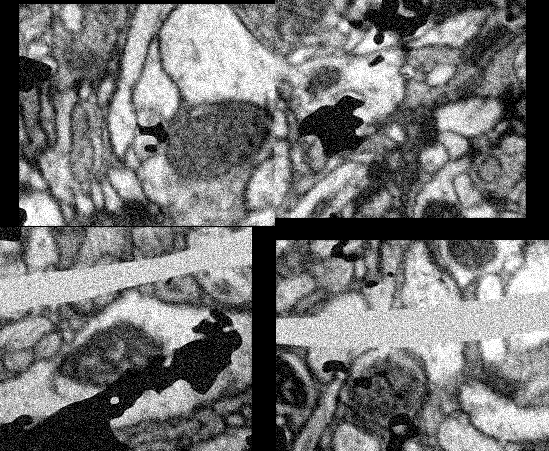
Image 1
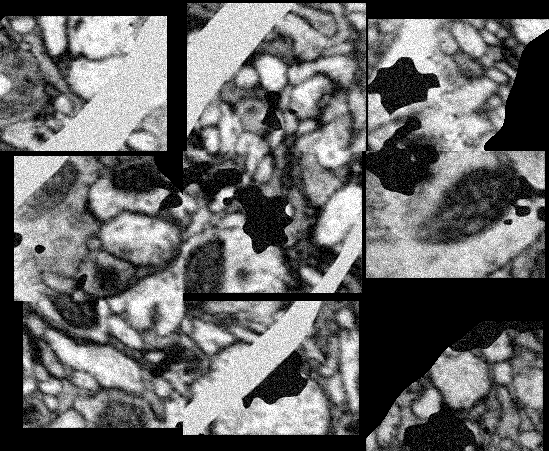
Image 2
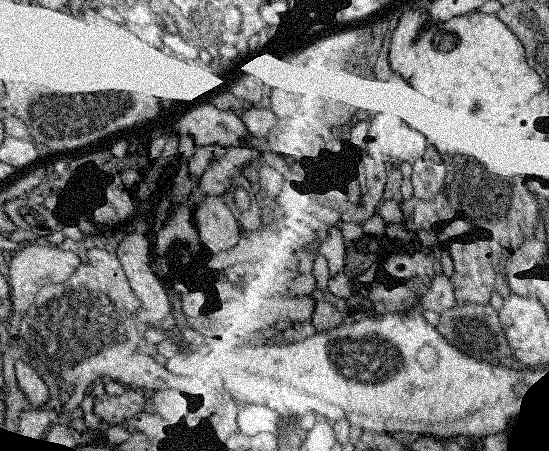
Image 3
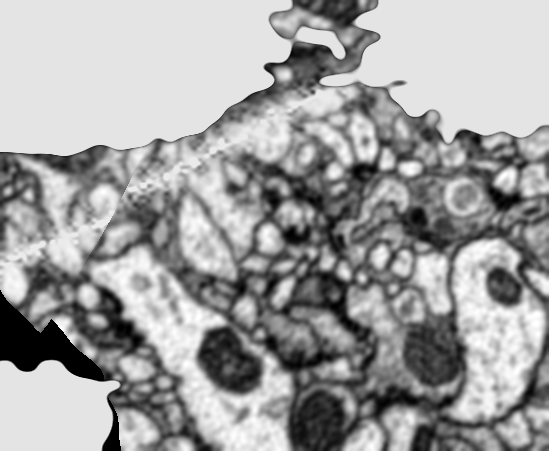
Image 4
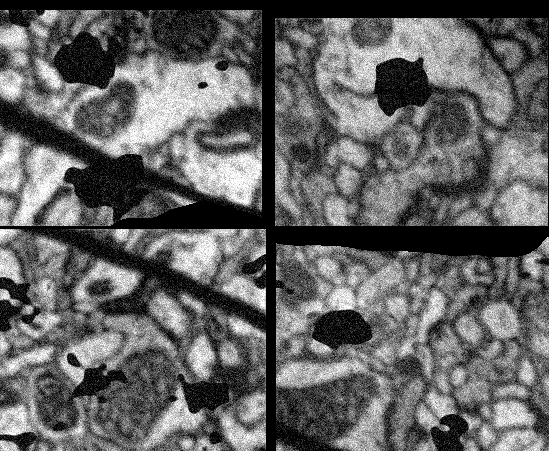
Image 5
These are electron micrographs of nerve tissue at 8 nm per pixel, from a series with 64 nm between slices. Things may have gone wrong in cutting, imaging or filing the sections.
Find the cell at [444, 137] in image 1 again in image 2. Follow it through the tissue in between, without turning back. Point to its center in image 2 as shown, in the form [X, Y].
[212, 116]

